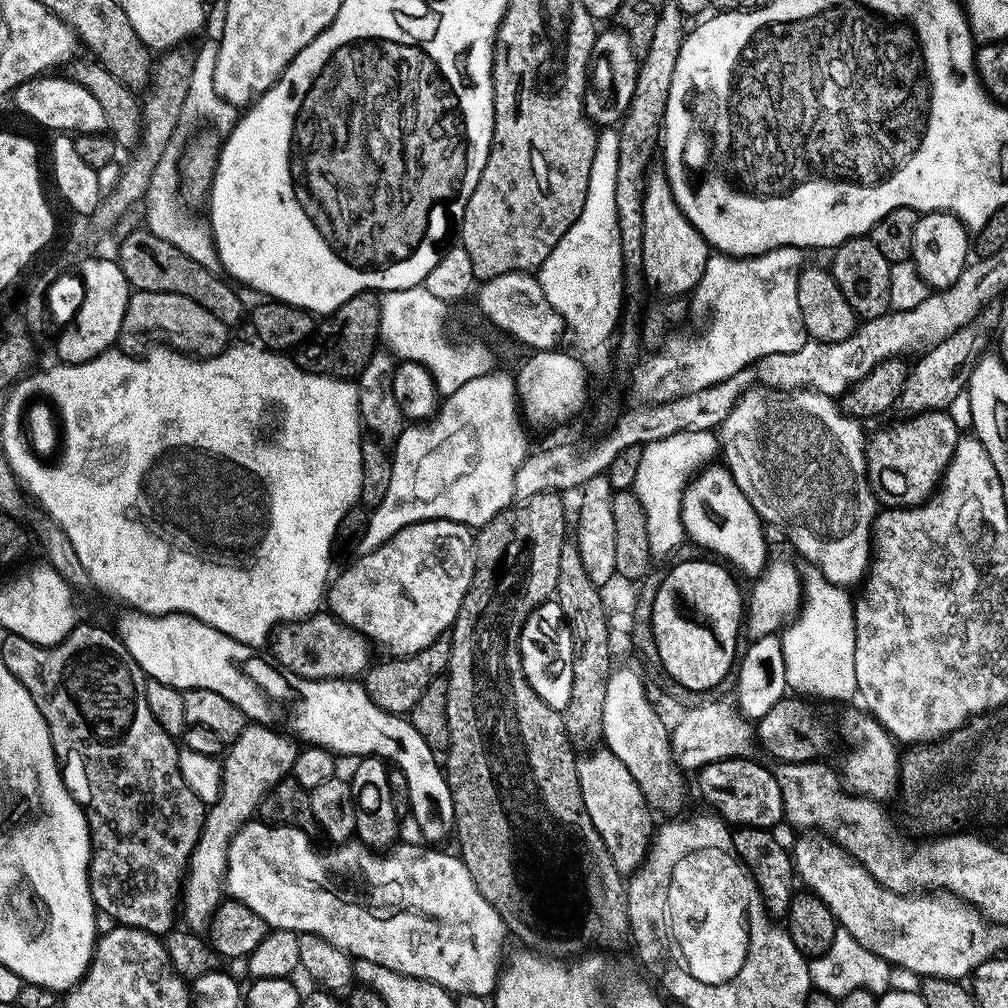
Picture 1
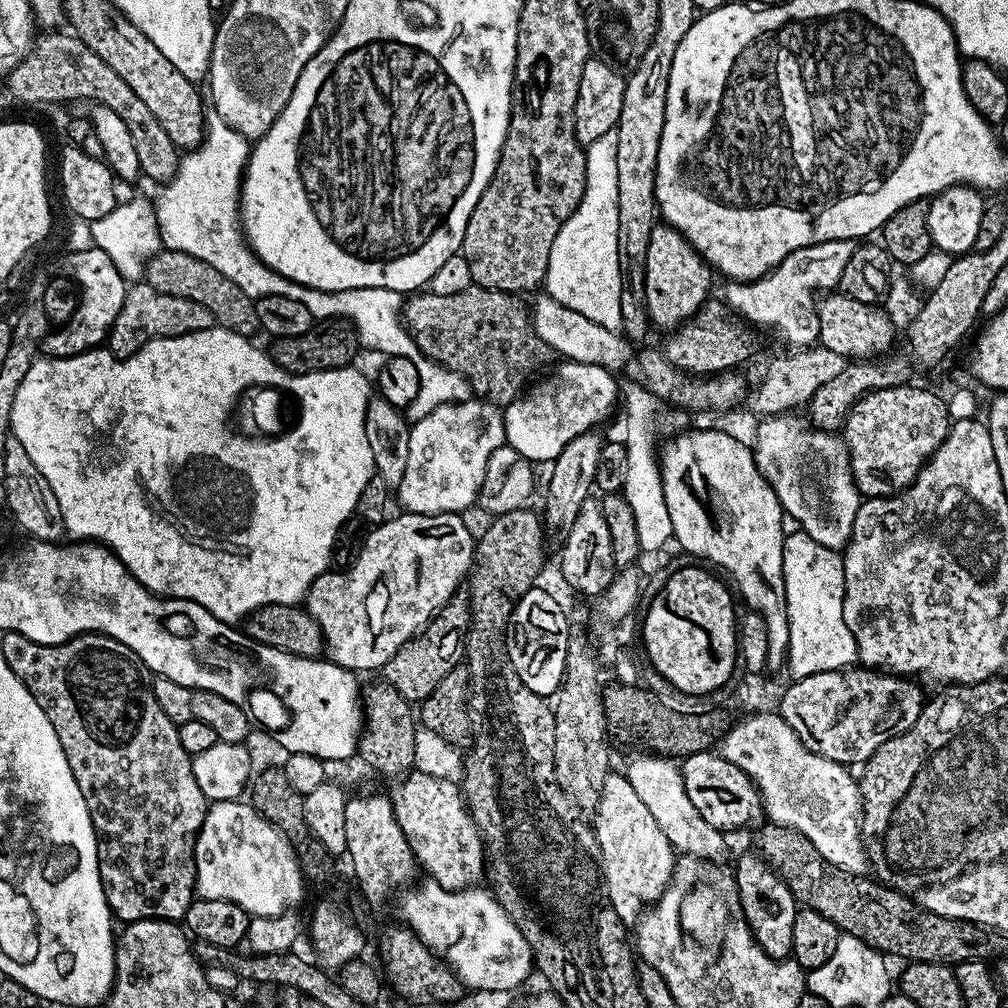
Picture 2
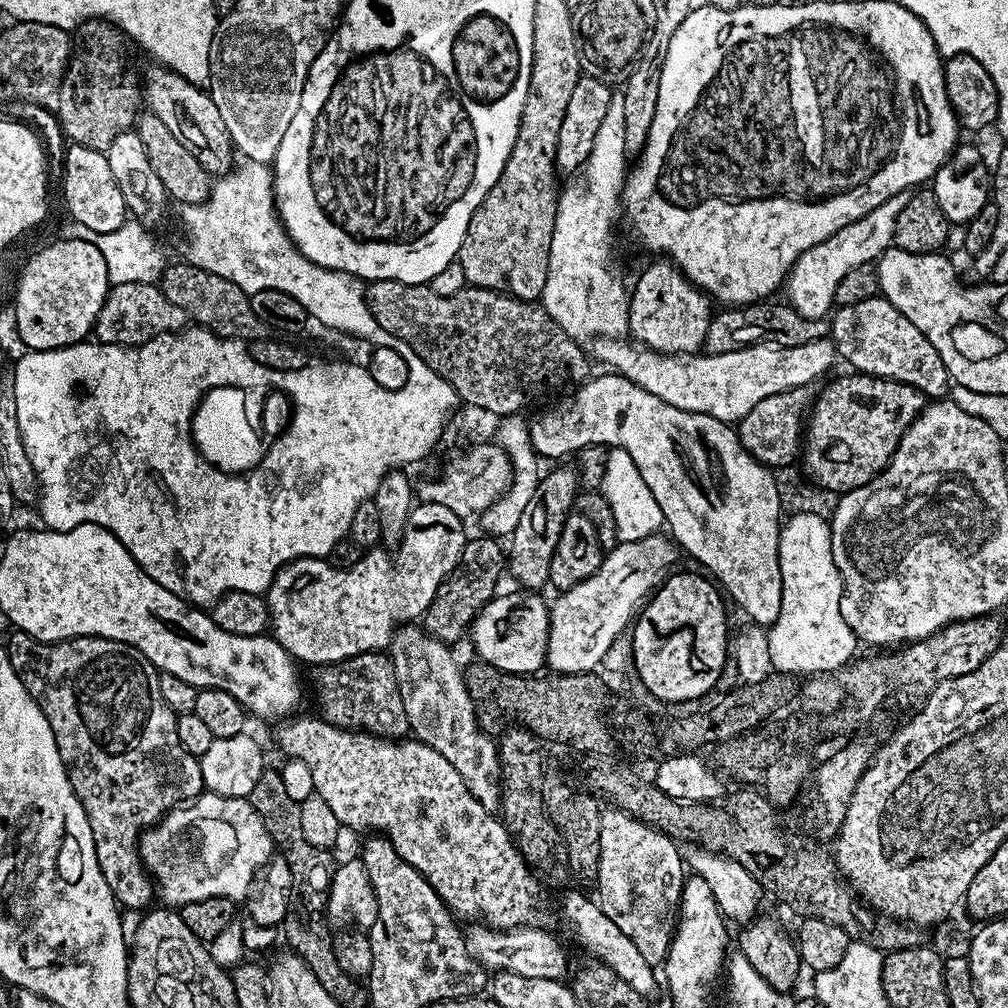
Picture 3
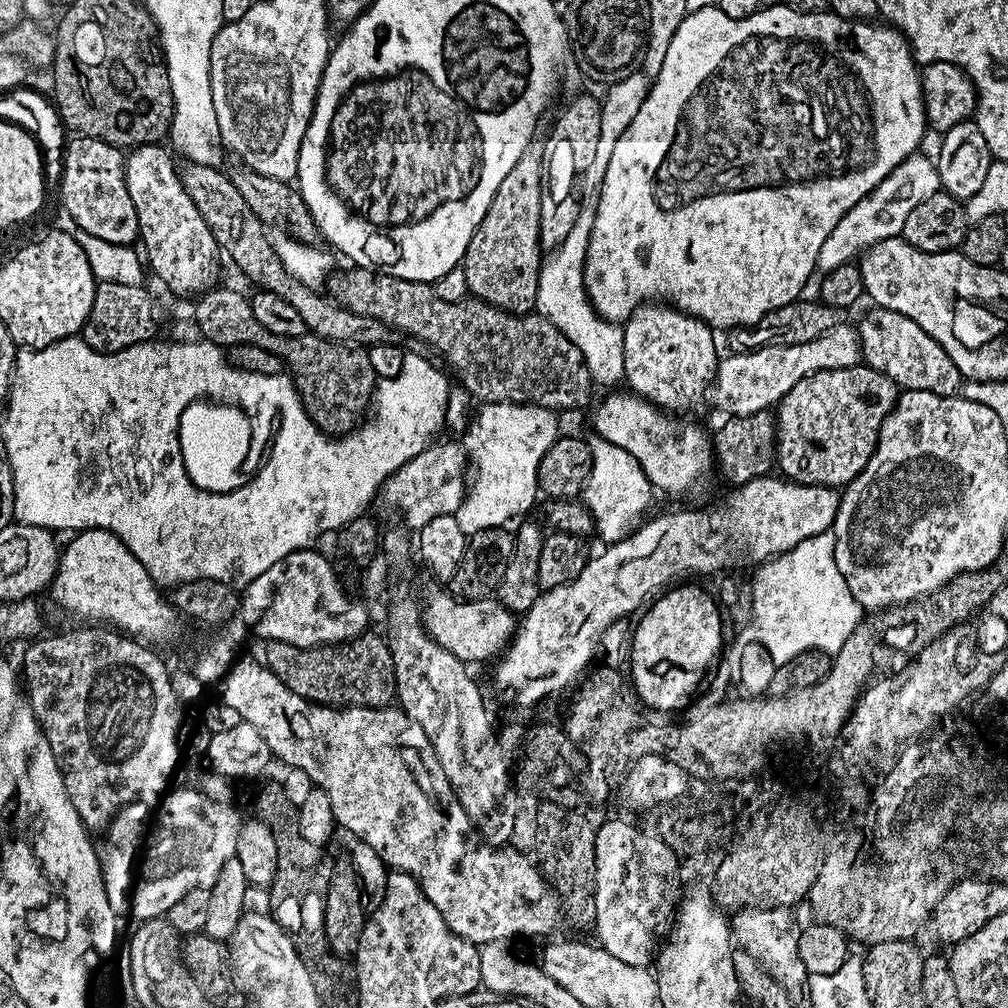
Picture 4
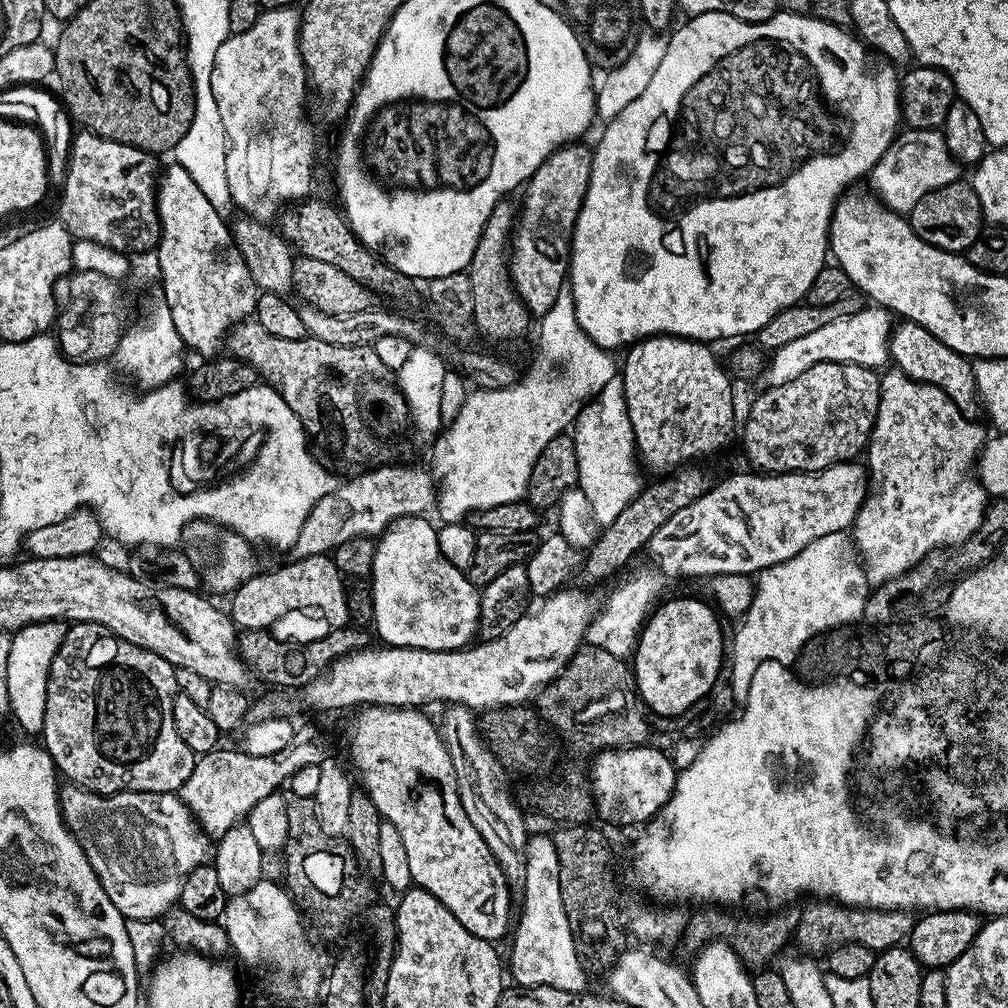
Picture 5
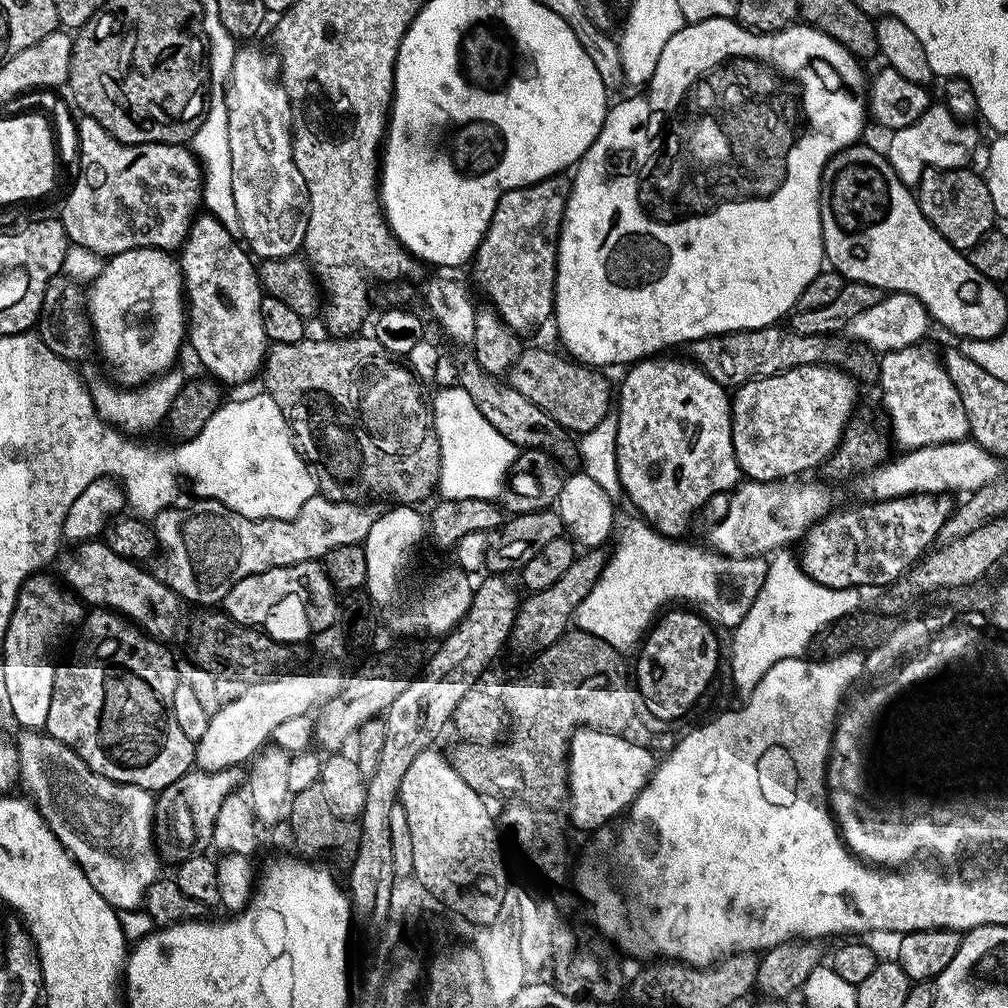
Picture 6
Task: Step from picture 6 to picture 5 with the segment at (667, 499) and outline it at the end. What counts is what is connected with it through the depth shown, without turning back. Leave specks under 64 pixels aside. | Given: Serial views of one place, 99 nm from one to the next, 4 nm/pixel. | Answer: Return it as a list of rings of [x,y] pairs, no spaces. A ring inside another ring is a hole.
[[[650,336],[646,340],[640,340],[637,344],[627,349],[628,357],[622,360],[622,375],[625,384],[625,404],[629,414],[630,424],[633,426],[633,438],[635,440],[635,451],[639,459],[644,459],[644,464],[652,474],[667,474],[689,462],[699,461],[699,456],[712,456],[732,436],[732,419],[736,416],[736,408],[732,405],[732,384],[725,365],[716,361],[716,356],[711,352],[707,343],[699,340],[685,340],[682,336]]]

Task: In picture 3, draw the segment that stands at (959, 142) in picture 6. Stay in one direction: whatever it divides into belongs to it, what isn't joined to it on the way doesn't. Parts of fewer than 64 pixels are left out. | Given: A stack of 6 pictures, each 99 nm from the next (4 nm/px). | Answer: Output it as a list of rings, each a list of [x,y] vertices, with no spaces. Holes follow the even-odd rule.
[[[900,192],[892,195],[880,206],[876,206],[861,219],[856,219],[848,223],[841,230],[835,231],[830,238],[824,239],[817,246],[808,250],[810,256],[810,286],[808,288],[796,288],[794,296],[788,300],[792,308],[798,310],[803,317],[811,320],[825,319],[832,310],[835,303],[838,282],[849,270],[855,267],[873,263],[885,252],[888,247],[893,245],[894,225],[897,216],[908,203],[909,193]]]

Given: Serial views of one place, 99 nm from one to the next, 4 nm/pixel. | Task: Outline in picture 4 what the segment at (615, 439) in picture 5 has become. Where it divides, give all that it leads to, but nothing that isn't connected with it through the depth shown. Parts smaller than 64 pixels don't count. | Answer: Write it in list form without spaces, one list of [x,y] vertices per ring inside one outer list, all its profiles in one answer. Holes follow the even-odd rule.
[[[597,436],[593,437],[589,444],[591,446],[591,476],[584,487],[582,502],[591,511],[591,516],[595,520],[595,535],[600,536],[604,540],[603,543],[616,543],[629,535],[630,529],[639,523],[642,512],[649,506],[652,496],[654,497],[654,489],[641,470],[640,463],[622,447],[615,446],[614,443],[606,442],[605,439]]]

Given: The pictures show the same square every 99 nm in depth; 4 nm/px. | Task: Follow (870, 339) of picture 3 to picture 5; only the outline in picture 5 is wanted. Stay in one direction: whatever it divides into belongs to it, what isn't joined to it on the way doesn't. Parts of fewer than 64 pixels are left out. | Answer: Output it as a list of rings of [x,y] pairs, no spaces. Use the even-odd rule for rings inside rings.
[[[900,322],[893,327],[892,339],[888,342],[888,354],[891,363],[899,371],[902,371],[912,380],[920,380],[924,384],[932,384],[940,388],[958,406],[958,410],[964,416],[975,417],[976,411],[982,408],[976,390],[976,379],[972,369],[973,361],[967,356],[958,354],[946,346],[930,330],[911,322]],[[896,363],[896,364],[895,364]]]

